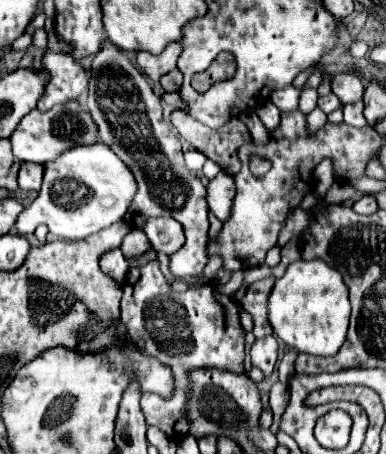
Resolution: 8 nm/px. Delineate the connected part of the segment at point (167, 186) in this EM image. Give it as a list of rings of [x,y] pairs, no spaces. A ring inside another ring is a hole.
[[[108,38],[102,42],[100,52],[94,56],[88,72],[88,108],[98,124],[102,142],[114,150],[114,154],[134,172],[138,180],[138,194],[132,202],[130,212],[148,216],[172,216],[184,226],[186,242],[178,252],[169,256],[168,268],[174,278],[200,276],[208,258],[208,202],[206,188],[184,166],[182,146],[174,128],[164,122],[160,98],[152,92],[148,78],[134,68],[126,54],[114,46]]]

